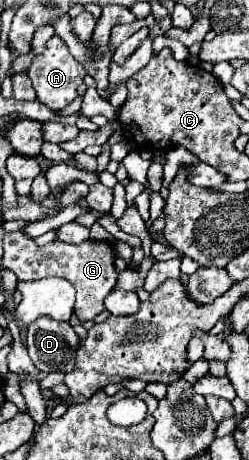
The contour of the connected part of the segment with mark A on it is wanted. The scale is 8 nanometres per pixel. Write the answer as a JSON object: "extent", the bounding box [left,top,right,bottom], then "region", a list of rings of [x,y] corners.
{"extent":[27,35,87,109],"region":[[[55,35],[47,41],[47,47],[43,51],[43,55],[33,57],[33,63],[27,71],[27,75],[33,81],[33,89],[37,91],[37,99],[51,107],[51,109],[65,109],[75,97],[77,97],[77,87],[83,83],[83,77],[87,75],[85,69],[73,59],[73,55],[69,55],[69,49],[65,47],[65,43]]]}

